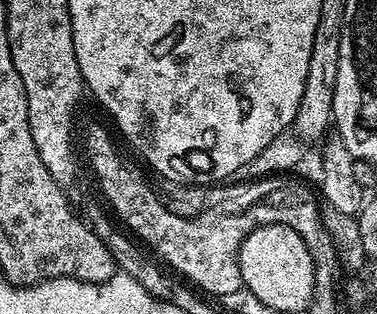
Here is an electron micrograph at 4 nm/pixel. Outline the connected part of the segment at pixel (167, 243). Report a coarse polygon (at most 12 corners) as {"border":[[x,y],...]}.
{"border":[[91,125],[85,150],[116,219],[194,287],[243,287],[241,213],[175,215]]}

